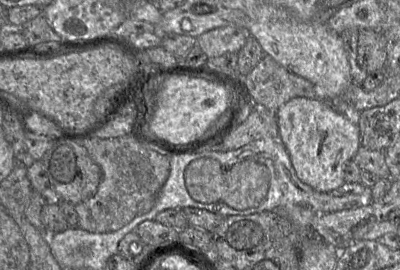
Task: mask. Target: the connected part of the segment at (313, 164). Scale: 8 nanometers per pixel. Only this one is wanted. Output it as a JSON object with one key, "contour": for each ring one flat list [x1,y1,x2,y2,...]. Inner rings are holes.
{"contour":[[296,97,283,104,275,112,279,137,285,146,292,166,297,177,305,184,316,191,329,193,339,186,344,180,343,166,345,162,353,159,358,149,361,147,360,131,356,123,356,116,346,116,334,110,329,101]]}

